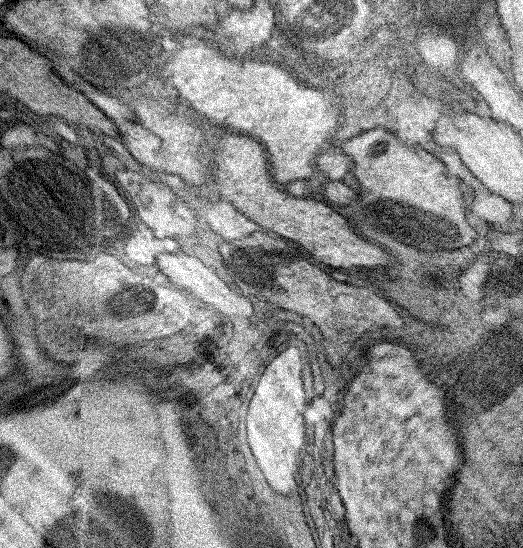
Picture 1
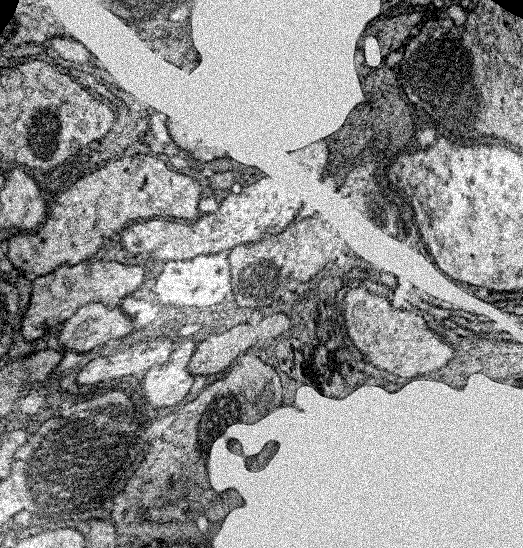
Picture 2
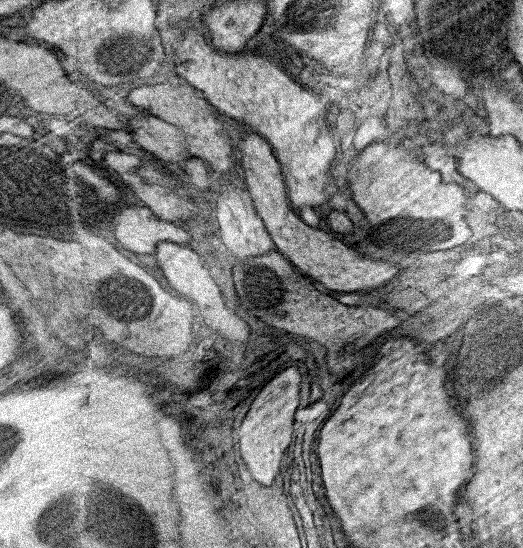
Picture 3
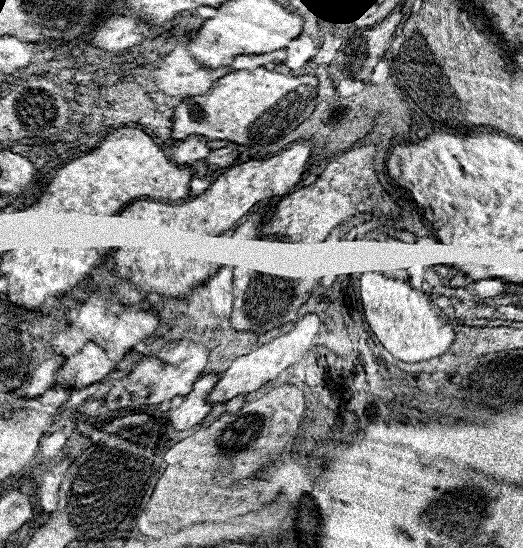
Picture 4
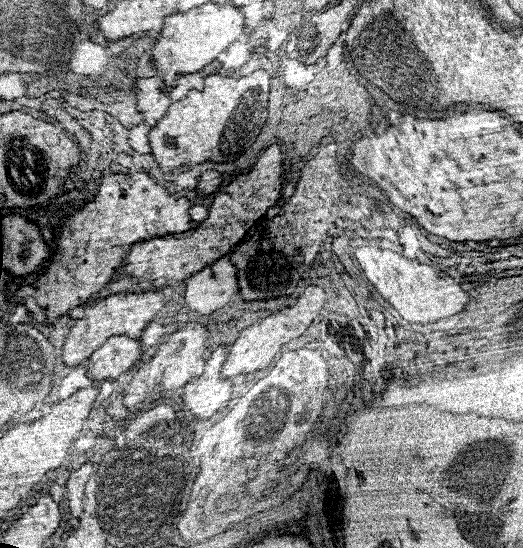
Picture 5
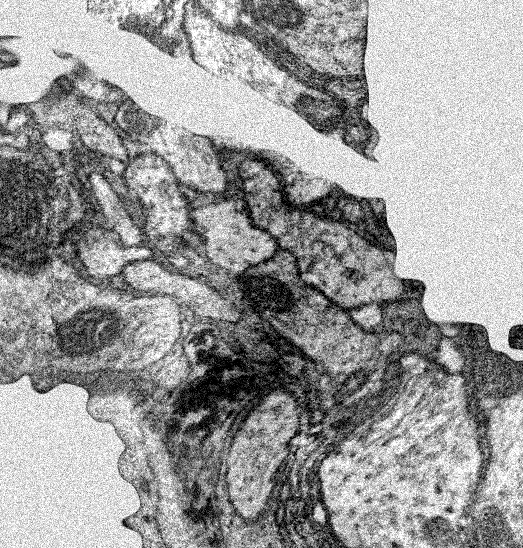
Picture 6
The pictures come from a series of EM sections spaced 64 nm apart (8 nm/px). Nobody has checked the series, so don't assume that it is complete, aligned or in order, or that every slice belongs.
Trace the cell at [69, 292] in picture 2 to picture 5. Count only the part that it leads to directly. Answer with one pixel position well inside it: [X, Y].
[125, 312]

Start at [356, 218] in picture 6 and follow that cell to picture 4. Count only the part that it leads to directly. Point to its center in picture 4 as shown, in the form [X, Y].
[223, 157]

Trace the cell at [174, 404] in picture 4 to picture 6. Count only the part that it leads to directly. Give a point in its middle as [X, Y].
[99, 249]

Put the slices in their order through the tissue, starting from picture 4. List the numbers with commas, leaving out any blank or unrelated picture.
4, 1, 5, 3, 2, 6

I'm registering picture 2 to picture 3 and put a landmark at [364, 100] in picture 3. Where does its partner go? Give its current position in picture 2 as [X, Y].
[135, 119]

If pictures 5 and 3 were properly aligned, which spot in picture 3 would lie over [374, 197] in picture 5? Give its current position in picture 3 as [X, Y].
[352, 371]

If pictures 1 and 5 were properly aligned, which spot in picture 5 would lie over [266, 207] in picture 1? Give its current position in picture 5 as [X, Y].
[207, 245]

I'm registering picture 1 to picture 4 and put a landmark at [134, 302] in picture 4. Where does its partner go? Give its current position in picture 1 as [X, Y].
[202, 162]

